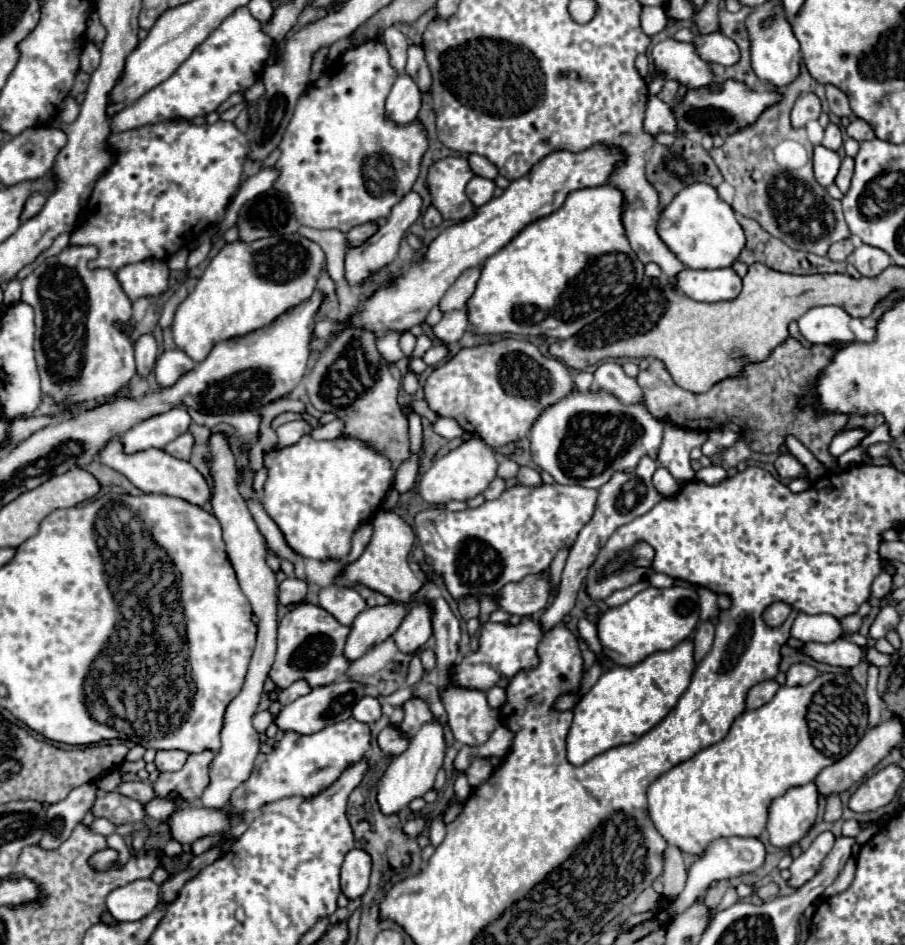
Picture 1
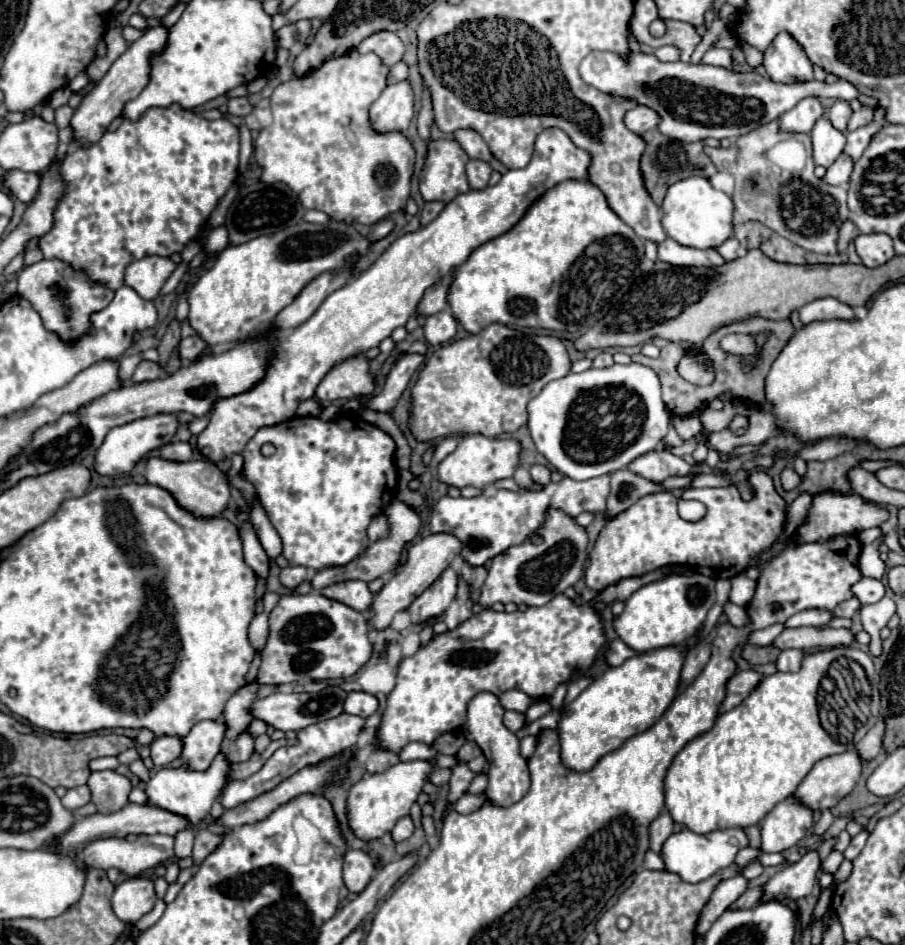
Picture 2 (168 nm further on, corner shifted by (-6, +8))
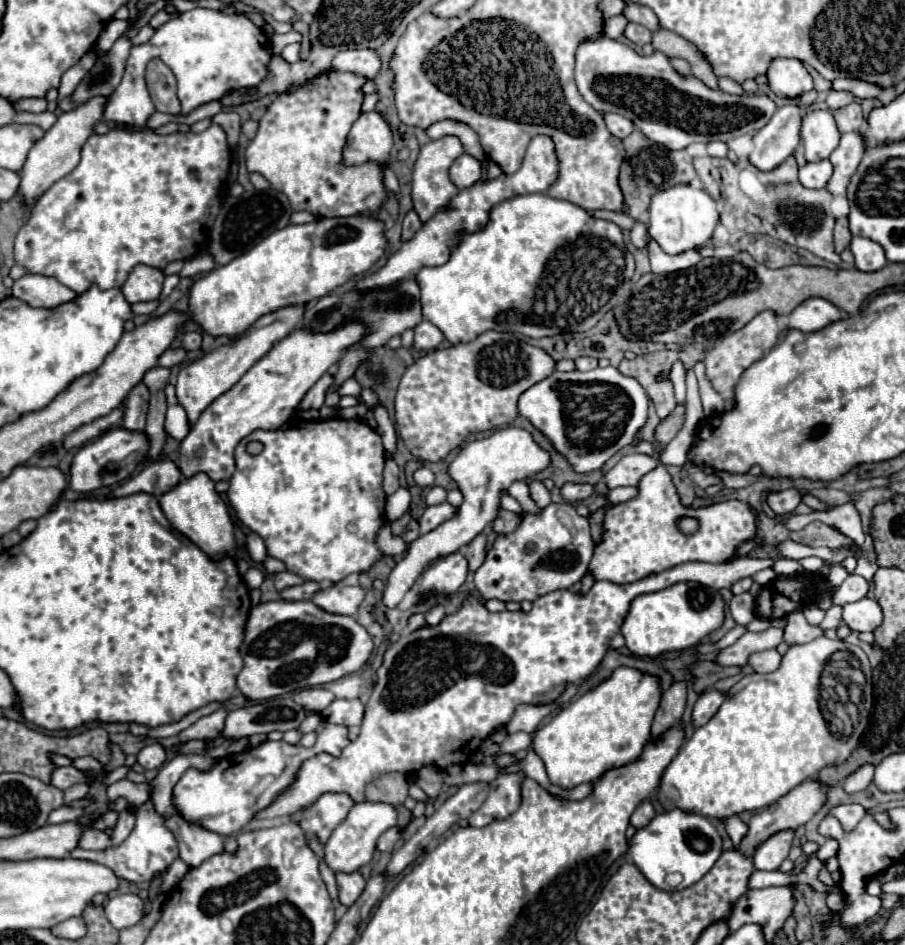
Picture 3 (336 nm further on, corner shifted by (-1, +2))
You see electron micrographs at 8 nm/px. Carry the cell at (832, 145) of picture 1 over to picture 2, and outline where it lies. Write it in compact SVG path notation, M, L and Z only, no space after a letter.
M836 100L830 110L828 110L828 118L830 122L834 124L834 128L838 128L840 132L846 132L846 124L850 120L850 114L852 114L852 108L848 102L844 100Z

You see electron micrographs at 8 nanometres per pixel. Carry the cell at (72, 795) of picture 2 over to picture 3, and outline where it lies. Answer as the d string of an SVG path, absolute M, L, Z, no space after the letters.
M85 784L71 786L69 790L65 790L65 804L71 804L71 802L75 802L75 800L85 798L85 796L87 796L87 792L89 792L89 786L85 786Z

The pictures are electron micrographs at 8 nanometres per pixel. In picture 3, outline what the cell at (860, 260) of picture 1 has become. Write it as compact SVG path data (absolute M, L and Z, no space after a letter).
M853 236L849 248L855 256L855 268L859 268L861 272L875 272L875 270L881 270L887 264L883 246L869 240L869 238Z

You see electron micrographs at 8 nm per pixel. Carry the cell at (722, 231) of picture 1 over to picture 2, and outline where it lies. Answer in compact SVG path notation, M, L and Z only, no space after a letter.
M692 176L674 182L666 190L666 198L660 206L662 228L666 234L682 246L690 248L716 248L732 236L732 198L720 190L714 190L706 178Z

